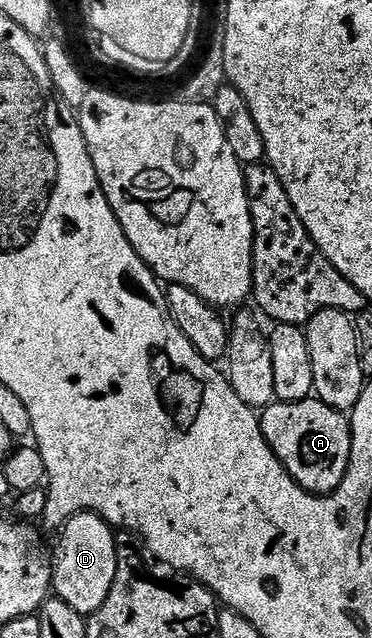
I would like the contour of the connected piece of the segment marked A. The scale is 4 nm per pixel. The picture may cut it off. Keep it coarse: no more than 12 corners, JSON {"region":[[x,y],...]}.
{"region":[[317,398],[261,409],[270,449],[299,486],[346,477],[349,419]]}

